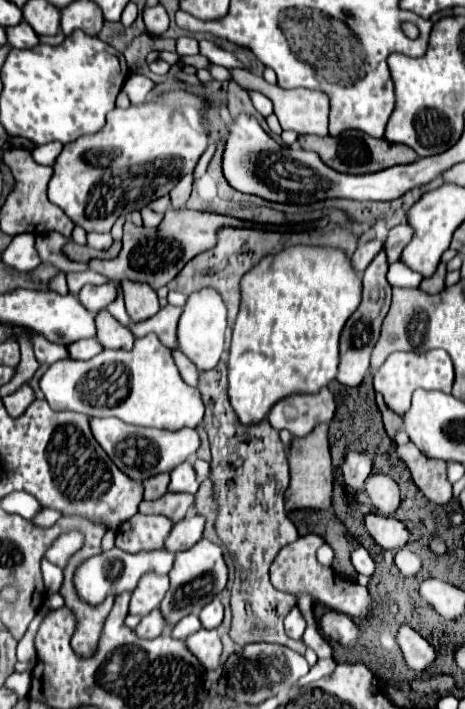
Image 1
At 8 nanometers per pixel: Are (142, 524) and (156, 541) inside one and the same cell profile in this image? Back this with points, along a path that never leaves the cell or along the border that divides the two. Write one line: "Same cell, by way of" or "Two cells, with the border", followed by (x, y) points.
Same cell, by way of (155, 534)

